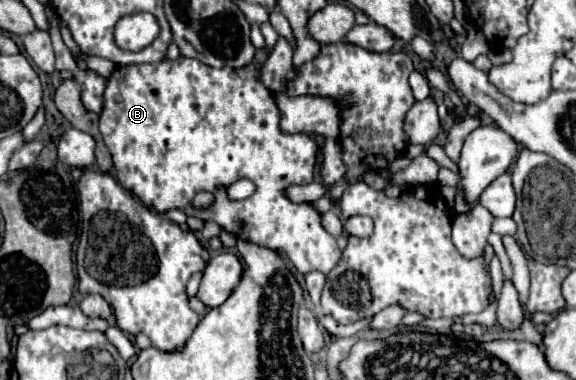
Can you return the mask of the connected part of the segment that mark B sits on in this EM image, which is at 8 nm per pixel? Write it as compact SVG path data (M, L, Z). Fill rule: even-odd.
M186 56L176 60L164 58L156 64L120 66L106 84L100 132L112 154L116 178L124 188L148 204L148 208L154 208L160 214L178 208L186 216L212 220L222 230L234 234L240 240L282 252L300 274L308 274L312 270L328 274L342 254L336 238L324 230L320 212L310 202L296 204L286 196L288 186L304 186L314 180L318 144L304 132L282 132L280 110L276 106L274 94L260 82L260 68L262 64L258 62L242 68L212 68ZM240 178L252 180L256 184L256 192L246 200L228 200L226 186ZM198 190L214 192L216 200L210 208L192 208L190 200Z

